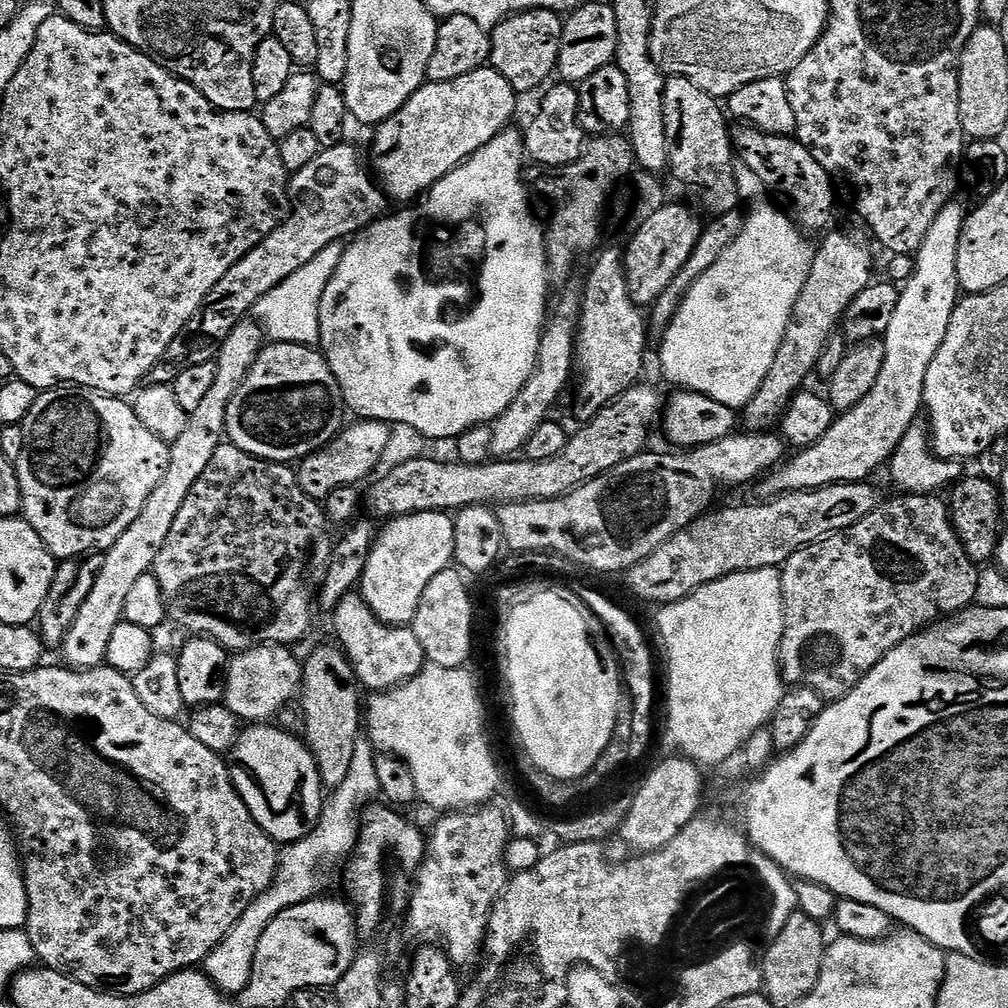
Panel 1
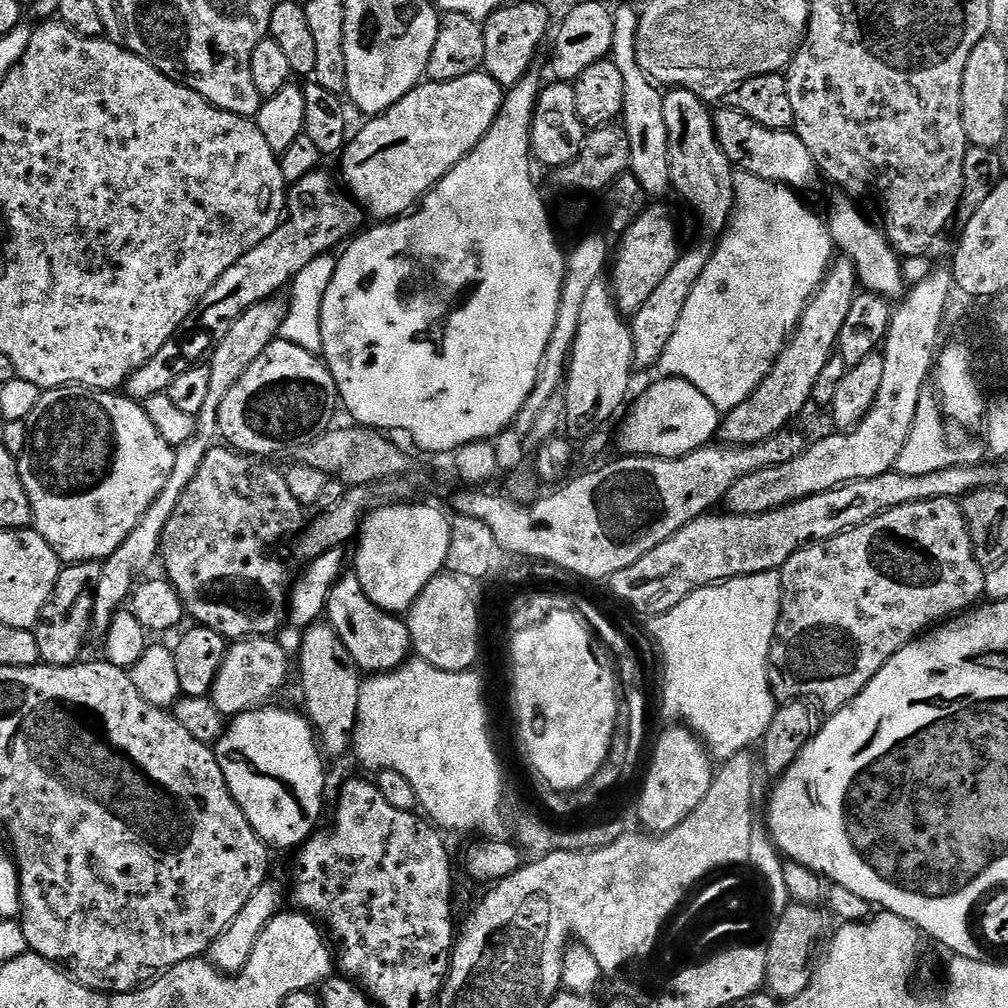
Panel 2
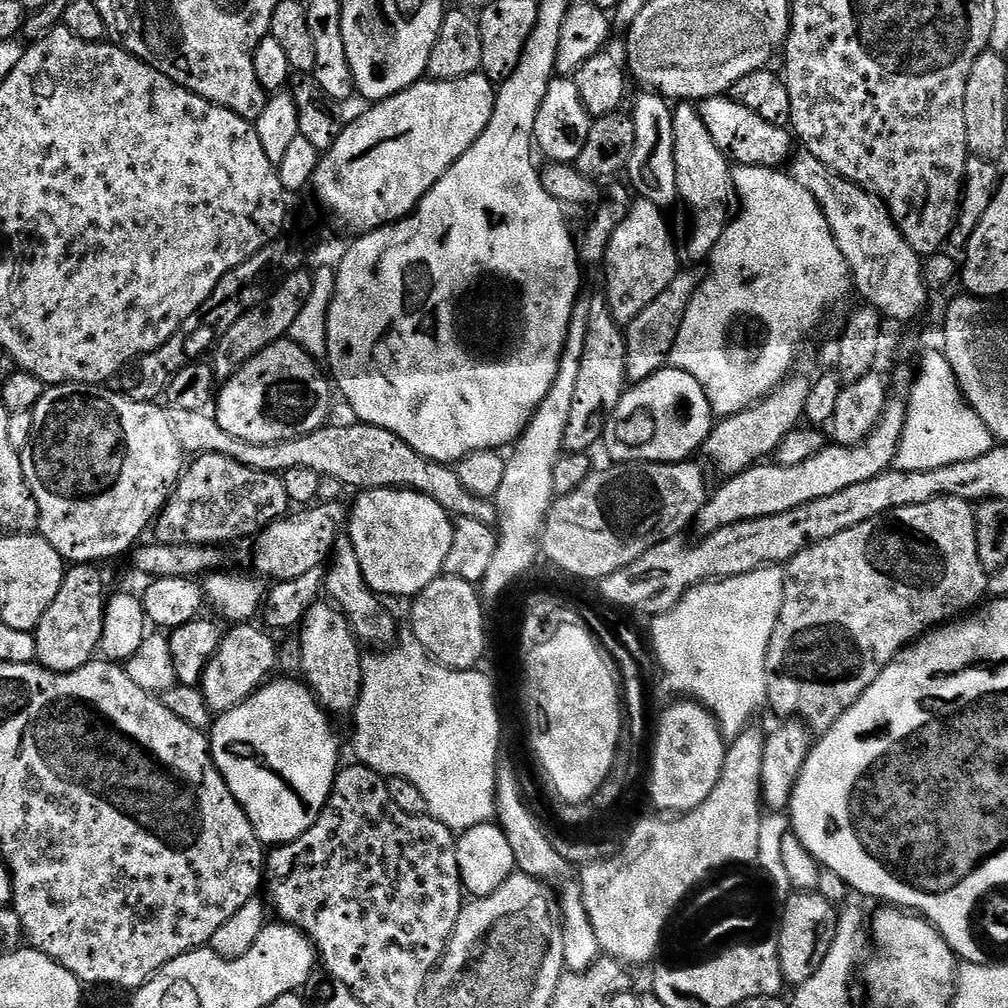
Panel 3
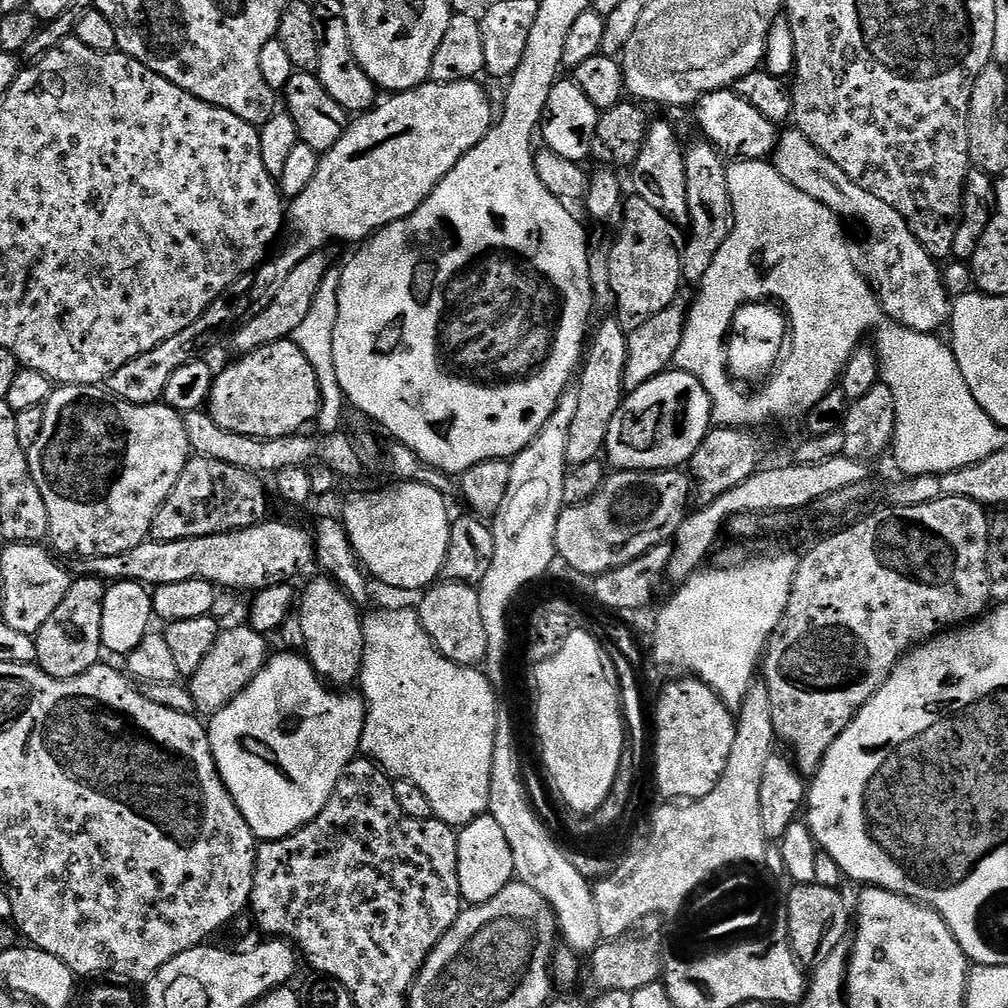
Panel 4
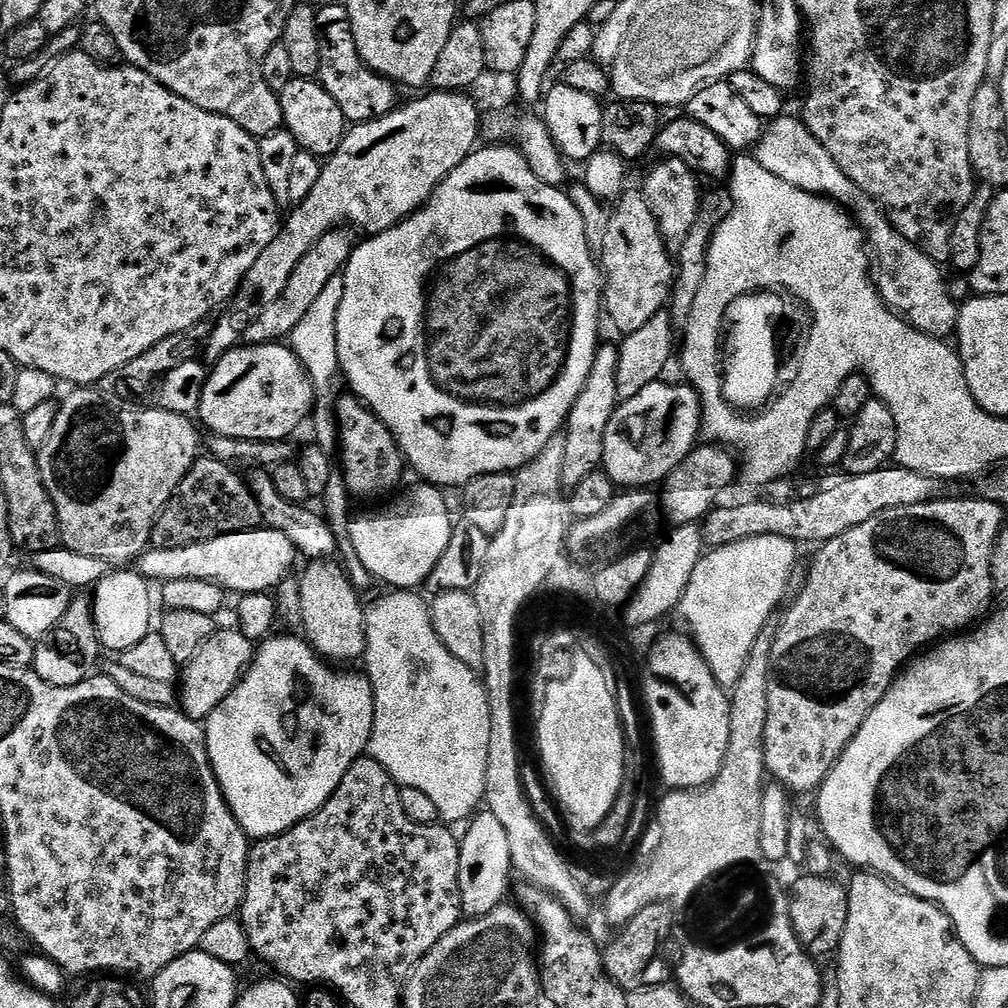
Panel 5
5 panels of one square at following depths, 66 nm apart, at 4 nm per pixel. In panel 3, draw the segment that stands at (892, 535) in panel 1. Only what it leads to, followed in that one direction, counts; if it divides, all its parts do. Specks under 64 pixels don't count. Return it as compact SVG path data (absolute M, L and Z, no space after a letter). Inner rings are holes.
M940 496L925 504L906 506L887 512L878 518L870 518L858 526L850 526L850 530L842 530L842 534L834 534L834 538L826 538L817 544L810 544L788 561L784 574L785 598L765 658L765 672L768 679L767 707L771 710L773 708L780 718L803 720L816 734L823 734L832 729L834 722L838 722L838 718L842 718L842 714L846 714L846 710L850 710L850 706L854 706L854 702L858 702L858 698L866 694L874 678L882 674L884 667L895 660L903 648L919 640L924 633L971 613L985 599L983 596L988 592L989 577L989 573L984 571L982 562L978 558L976 509L969 501L953 496Z

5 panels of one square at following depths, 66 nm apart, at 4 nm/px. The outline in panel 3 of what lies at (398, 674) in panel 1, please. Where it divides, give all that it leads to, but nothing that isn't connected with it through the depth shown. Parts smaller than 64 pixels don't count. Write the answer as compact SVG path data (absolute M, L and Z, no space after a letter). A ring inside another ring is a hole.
M346 534L338 537L336 546L332 549L330 563L325 571L324 590L327 595L330 594L329 599L344 613L352 632L363 645L388 648L397 643L400 634L396 620L386 612L381 597L365 582L365 575L362 574L362 568L358 563L358 554L354 551L354 542Z

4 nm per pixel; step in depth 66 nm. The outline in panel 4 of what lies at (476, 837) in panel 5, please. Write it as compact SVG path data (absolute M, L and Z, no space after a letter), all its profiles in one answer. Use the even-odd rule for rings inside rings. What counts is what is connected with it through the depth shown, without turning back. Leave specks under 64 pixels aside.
M487 814L476 816L459 829L456 837L458 842L458 886L460 898L465 905L490 902L498 890L513 883L514 854L510 854L510 842L506 842L506 834L502 826L494 822L494 818Z

